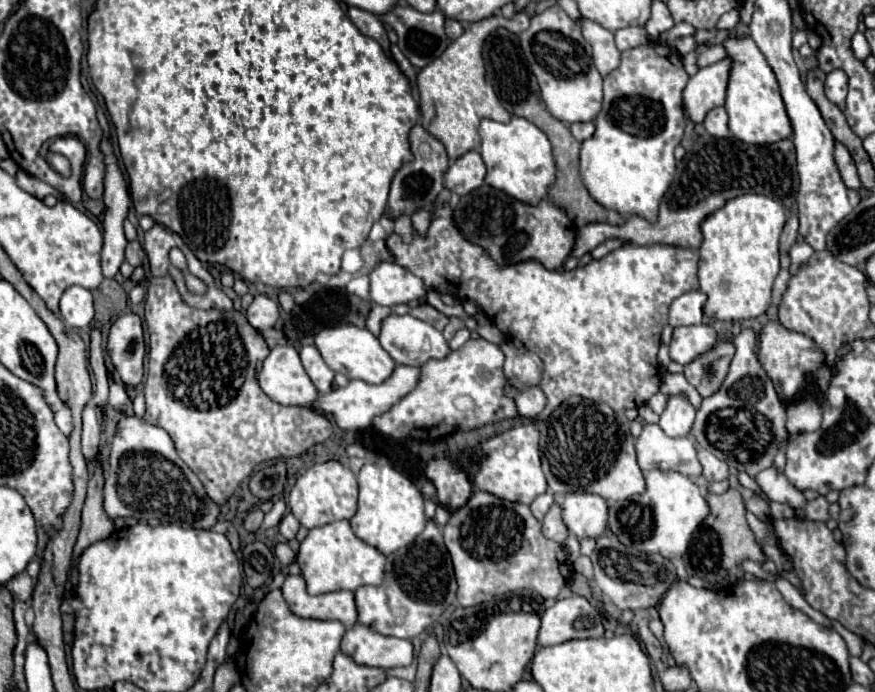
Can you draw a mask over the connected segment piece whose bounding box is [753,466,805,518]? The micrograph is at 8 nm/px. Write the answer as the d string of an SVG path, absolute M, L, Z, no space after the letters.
M771 466L771 468L761 470L759 474L755 474L753 480L759 484L759 488L763 490L763 494L769 500L789 504L795 510L795 514L799 518L803 518L803 510L801 508L803 508L805 498L797 488L791 486L791 482L787 480L787 476L783 472L779 472L775 466Z

